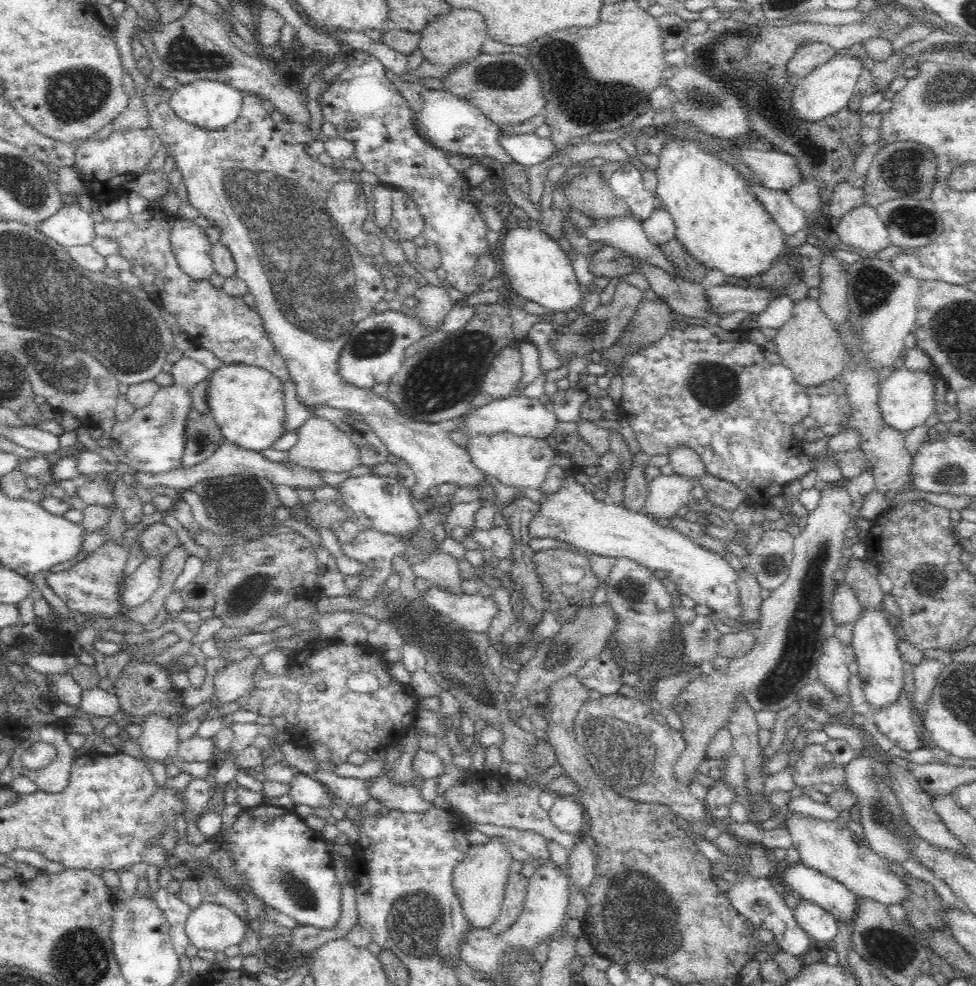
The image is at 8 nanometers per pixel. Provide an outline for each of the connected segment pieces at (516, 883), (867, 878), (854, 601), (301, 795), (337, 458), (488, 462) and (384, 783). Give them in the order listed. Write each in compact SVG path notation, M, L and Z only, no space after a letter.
M510 872L500 914L488 928L494 934L502 934L502 932L508 930L524 910L528 882L529 879L524 877L523 874L516 875Z
M792 813L786 817L786 826L793 837L793 844L799 850L800 859L806 863L806 866L837 880L844 884L850 892L858 897L868 897L885 905L902 904L910 900L910 887L900 876L897 876L885 861L883 861L870 847L866 846L864 839L850 831L843 820L822 820L810 816L801 816L798 813Z
M844 582L837 584L831 598L831 615L836 627L853 623L861 614L862 607L851 586Z
M298 772L292 781L290 781L289 789L286 792L294 805L304 804L311 808L330 808L330 804L337 798L330 793L326 785L312 776Z
M309 417L299 427L297 443L289 449L287 458L299 466L308 469L330 470L330 472L350 472L360 466L360 447L350 439L348 433L338 429L336 425L324 418Z
M512 432L474 433L468 437L468 453L471 461L484 474L494 476L507 487L534 489L540 491L548 478L548 470L554 465L560 454L545 439L520 436Z
M386 777L367 782L366 790L370 798L379 798L381 806L386 805L402 812L420 813L433 807L433 803L422 797L421 789L412 785L392 785Z

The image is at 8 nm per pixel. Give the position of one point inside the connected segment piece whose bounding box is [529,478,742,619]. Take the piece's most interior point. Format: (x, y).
(605, 528)

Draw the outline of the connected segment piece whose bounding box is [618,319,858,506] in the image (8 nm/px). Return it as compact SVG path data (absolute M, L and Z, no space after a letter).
M674 320L666 334L656 342L648 342L646 346L642 346L640 350L636 350L634 354L628 354L624 356L621 365L621 376L623 378L623 393L618 402L622 404L622 410L628 412L624 414L628 421L628 424L632 427L635 433L640 448L647 455L653 454L667 454L670 455L674 447L683 444L684 447L690 447L690 450L694 450L695 454L698 454L699 458L705 464L705 470L711 475L718 477L719 479L726 480L726 482L734 483L735 487L738 487L743 495L746 497L747 503L754 506L767 506L771 502L771 498L784 494L784 484L788 484L795 478L800 479L806 472L814 470L816 468L816 462L826 461L831 459L831 455L827 453L830 449L832 452L846 452L854 449L858 449L858 428L854 428L851 424L842 428L837 434L832 437L827 437L826 451L821 451L815 455L806 455L802 453L799 442L792 444L792 430L790 426L800 422L804 416L809 414L809 397L806 394L805 388L796 382L793 377L793 372L790 368L787 368L783 364L777 366L770 364L763 356L764 350L750 342L742 342L737 339L737 331L727 331L722 329L717 324L708 322L706 325L692 324L687 321Z

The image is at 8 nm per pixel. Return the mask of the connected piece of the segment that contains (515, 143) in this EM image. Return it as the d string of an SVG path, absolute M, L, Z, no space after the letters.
M499 132L498 144L508 154L512 162L531 167L544 159L558 154L558 149L548 137L539 137L538 133L516 134Z

